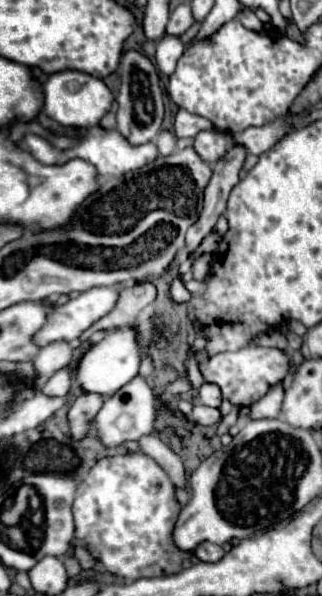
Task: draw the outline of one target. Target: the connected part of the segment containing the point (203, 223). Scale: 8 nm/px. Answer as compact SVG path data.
M233 147L223 155L223 159L219 159L213 165L213 177L205 189L203 211L199 213L197 223L189 227L185 237L185 249L183 249L185 255L191 255L197 251L203 237L207 237L213 231L219 215L225 213L227 195L231 193L231 187L239 183L239 171L243 167L245 155L247 153L243 151L243 147Z

